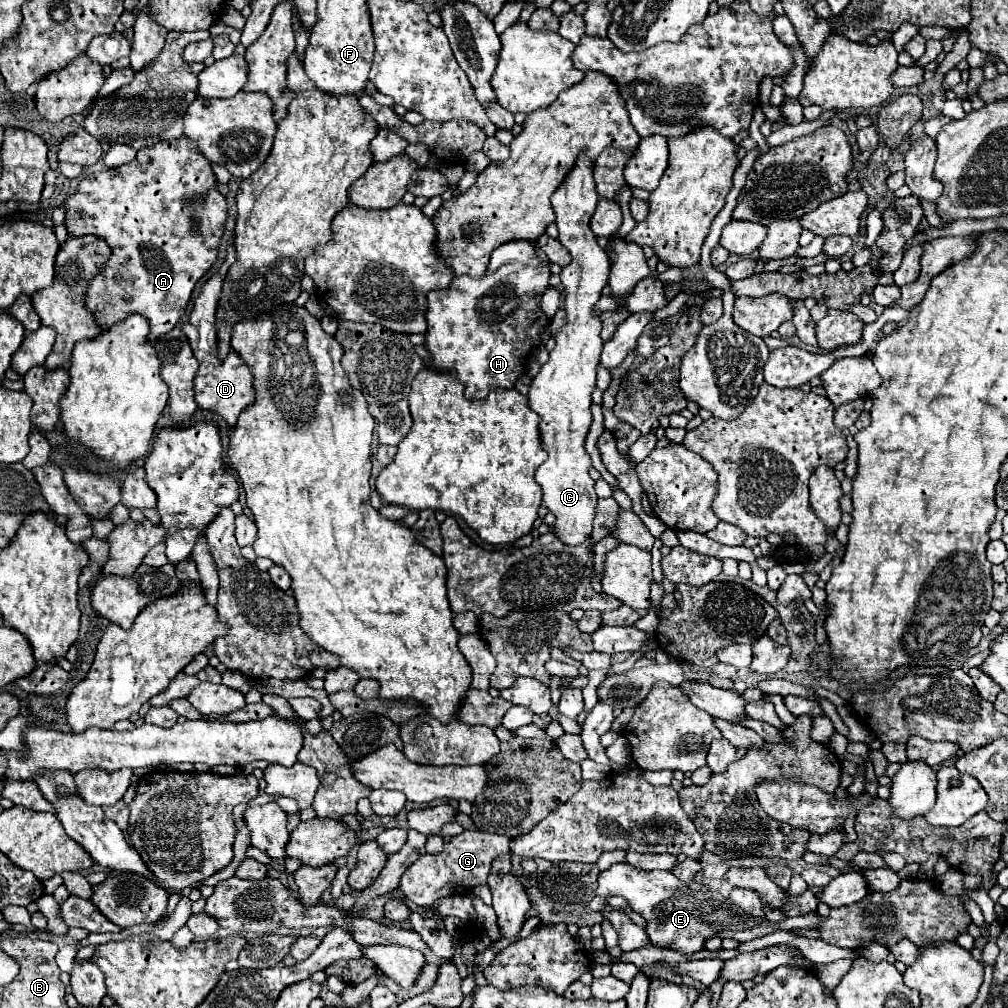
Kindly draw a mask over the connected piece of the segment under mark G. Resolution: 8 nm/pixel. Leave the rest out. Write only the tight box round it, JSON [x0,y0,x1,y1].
[398,831,512,907]

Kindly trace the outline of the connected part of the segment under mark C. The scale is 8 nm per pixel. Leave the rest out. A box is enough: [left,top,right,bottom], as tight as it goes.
[528,157,610,545]

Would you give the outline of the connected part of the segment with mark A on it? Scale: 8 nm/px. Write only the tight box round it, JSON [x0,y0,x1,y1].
[62,137,226,341]

